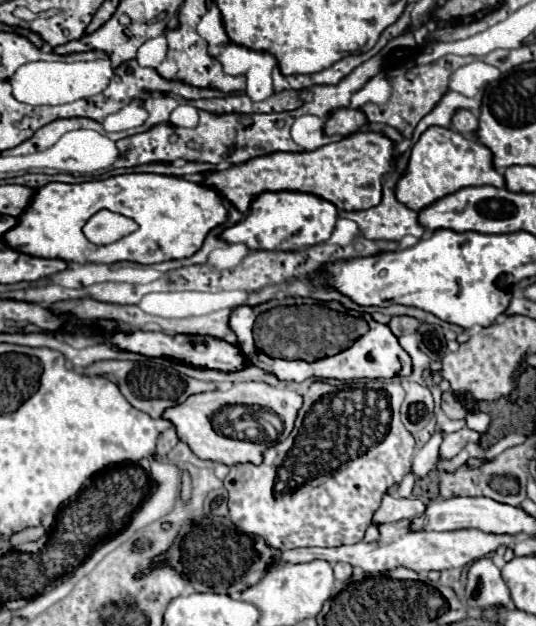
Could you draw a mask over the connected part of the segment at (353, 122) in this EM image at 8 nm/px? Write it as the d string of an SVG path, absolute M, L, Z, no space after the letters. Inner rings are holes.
M351 107L335 109L335 113L327 117L325 135L349 135L359 131L365 123L367 119L361 109L351 109Z

